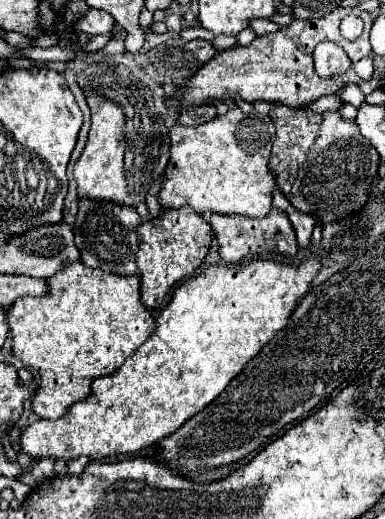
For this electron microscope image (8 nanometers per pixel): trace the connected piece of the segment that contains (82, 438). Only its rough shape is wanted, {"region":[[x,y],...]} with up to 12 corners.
{"region":[[321,264],[211,266],[21,452],[135,454],[215,400]]}

